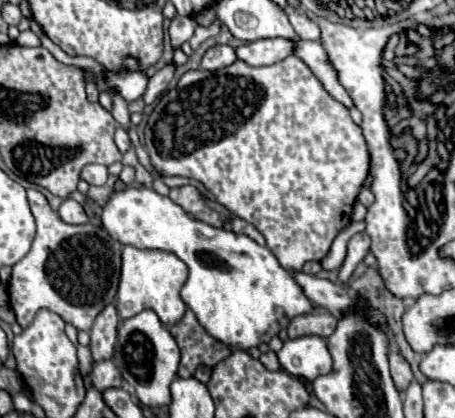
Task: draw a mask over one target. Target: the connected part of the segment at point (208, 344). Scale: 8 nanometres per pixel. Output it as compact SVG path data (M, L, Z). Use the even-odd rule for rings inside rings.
M190 309L184 313L184 317L178 323L170 325L168 329L174 335L182 353L178 367L178 377L182 379L192 377L200 365L216 367L232 353L228 345L216 341L206 333L206 329L198 323L196 315Z

